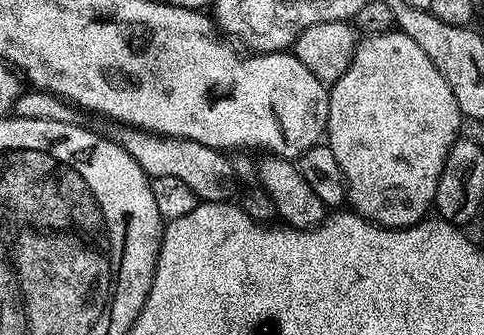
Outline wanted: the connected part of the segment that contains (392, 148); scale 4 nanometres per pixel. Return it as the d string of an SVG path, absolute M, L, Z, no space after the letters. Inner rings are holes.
M400 31L365 37L358 44L351 67L329 89L327 144L343 167L348 204L362 217L388 229L405 229L426 220L425 212L434 208L443 163L447 163L447 155L462 132L461 124L459 103L447 87L447 79L439 75L439 67L412 39Z

